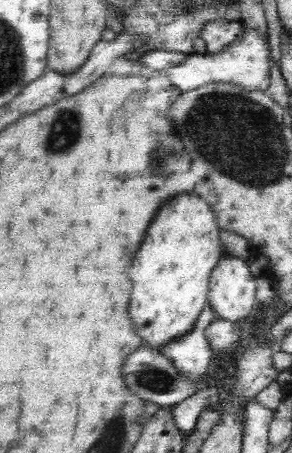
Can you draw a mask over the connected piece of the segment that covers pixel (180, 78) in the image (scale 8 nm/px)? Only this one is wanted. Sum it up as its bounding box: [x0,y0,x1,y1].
[162,24,271,94]

